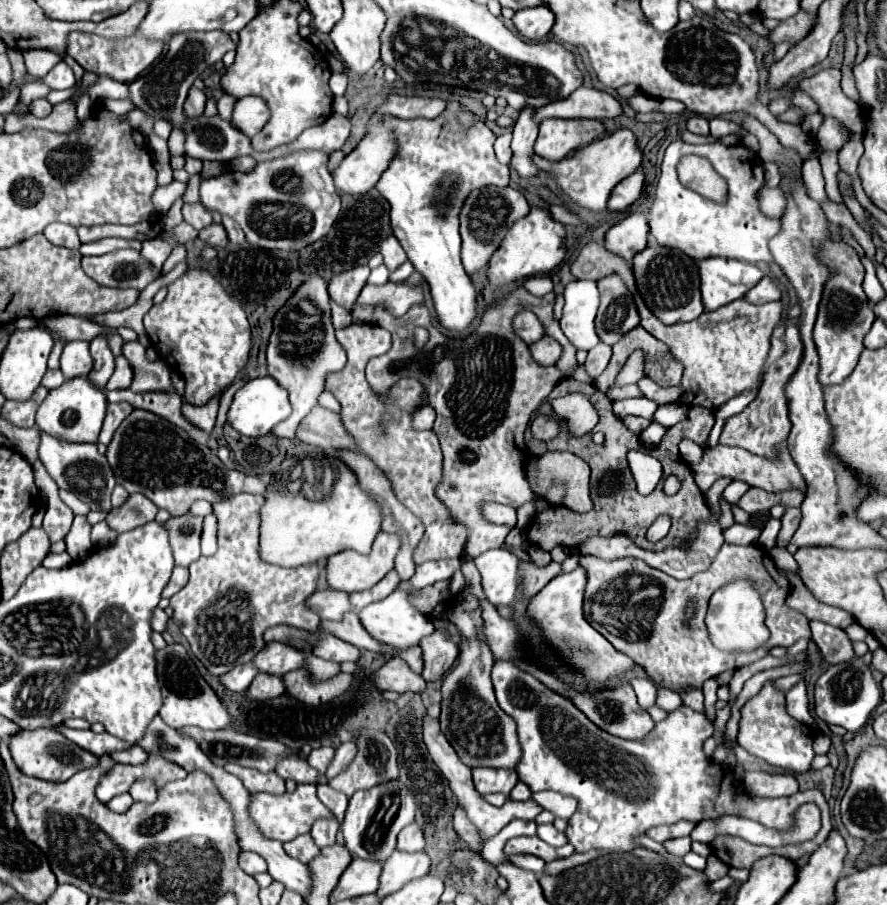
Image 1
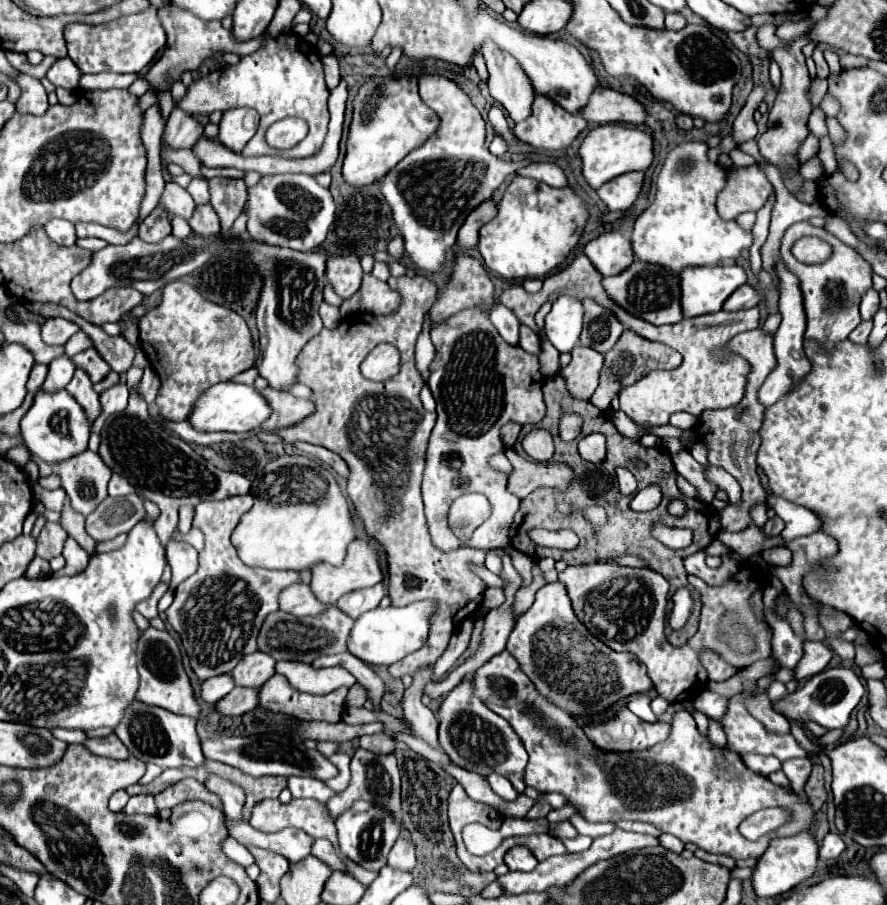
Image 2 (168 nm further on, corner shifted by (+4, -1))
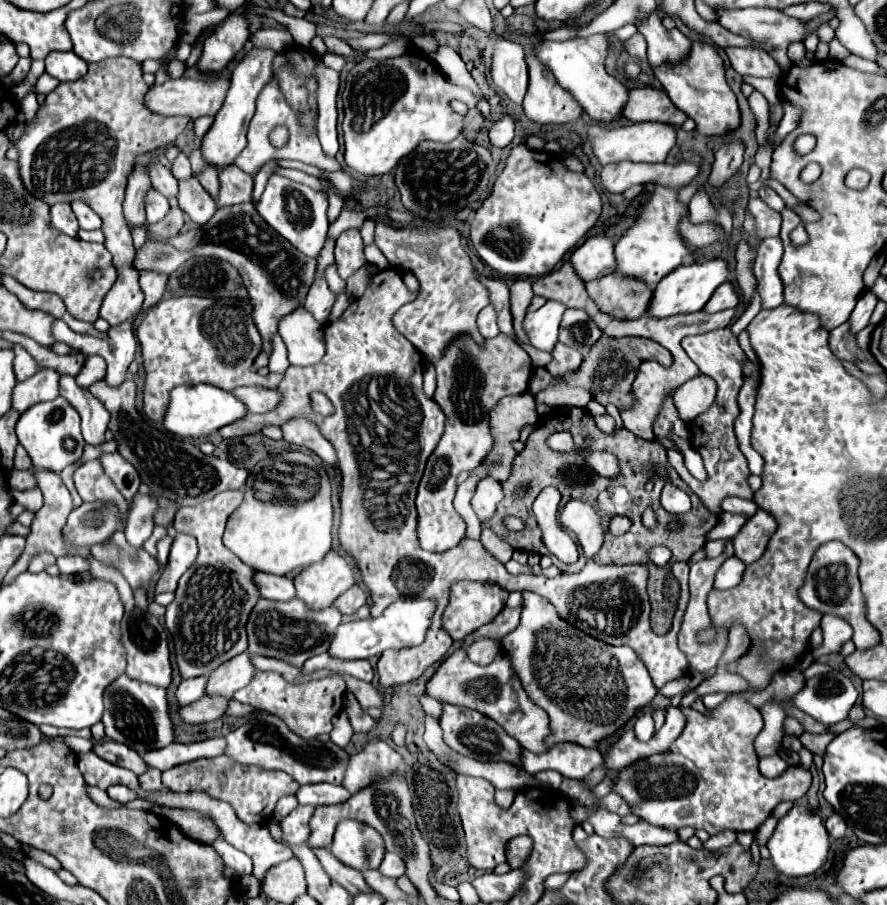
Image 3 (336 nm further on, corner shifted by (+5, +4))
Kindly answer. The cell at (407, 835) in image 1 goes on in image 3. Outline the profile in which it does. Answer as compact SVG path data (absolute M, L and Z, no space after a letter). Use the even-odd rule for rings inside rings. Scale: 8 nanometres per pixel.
M387 852L381 866L379 866L379 872L389 878L399 878L401 874L405 874L405 864L401 864L401 858L397 854Z

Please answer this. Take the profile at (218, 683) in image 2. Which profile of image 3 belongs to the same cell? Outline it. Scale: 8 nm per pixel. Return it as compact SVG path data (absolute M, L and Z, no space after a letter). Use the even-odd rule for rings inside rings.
M189 678L189 680L181 680L181 684L175 690L175 698L179 706L187 706L195 700L199 700L201 696L205 696L205 684L207 678Z

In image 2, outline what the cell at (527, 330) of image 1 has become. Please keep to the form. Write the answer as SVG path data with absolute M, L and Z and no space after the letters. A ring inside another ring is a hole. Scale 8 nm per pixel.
M496 305L490 313L490 321L494 323L494 327L498 329L498 333L510 343L510 345L518 345L520 341L520 321L518 317L506 309L504 305Z

